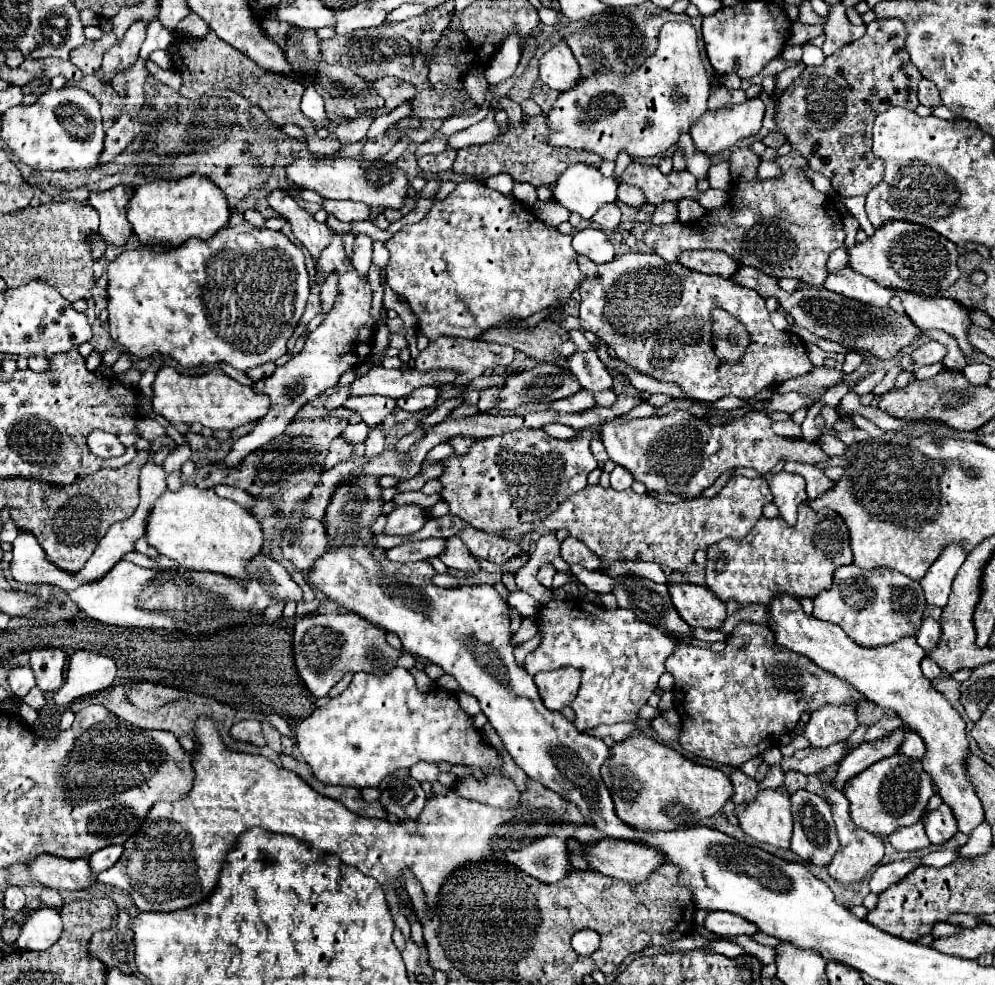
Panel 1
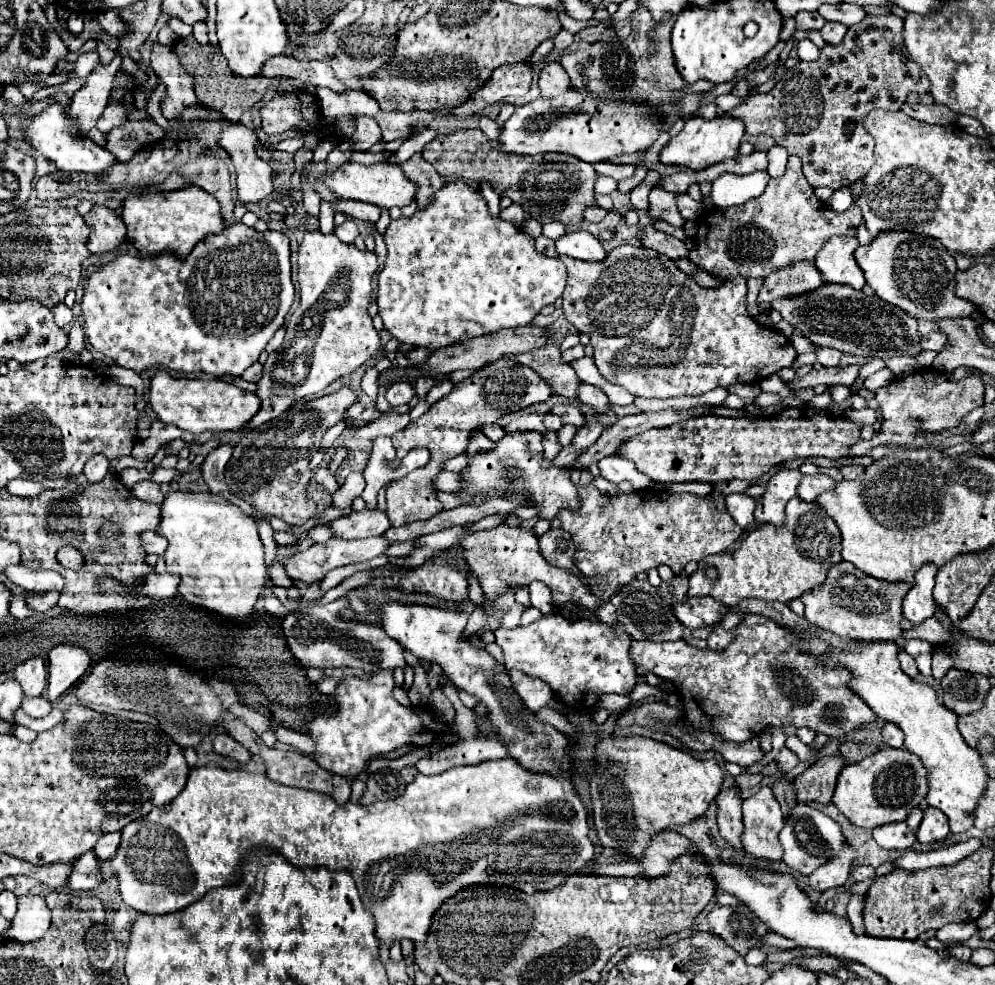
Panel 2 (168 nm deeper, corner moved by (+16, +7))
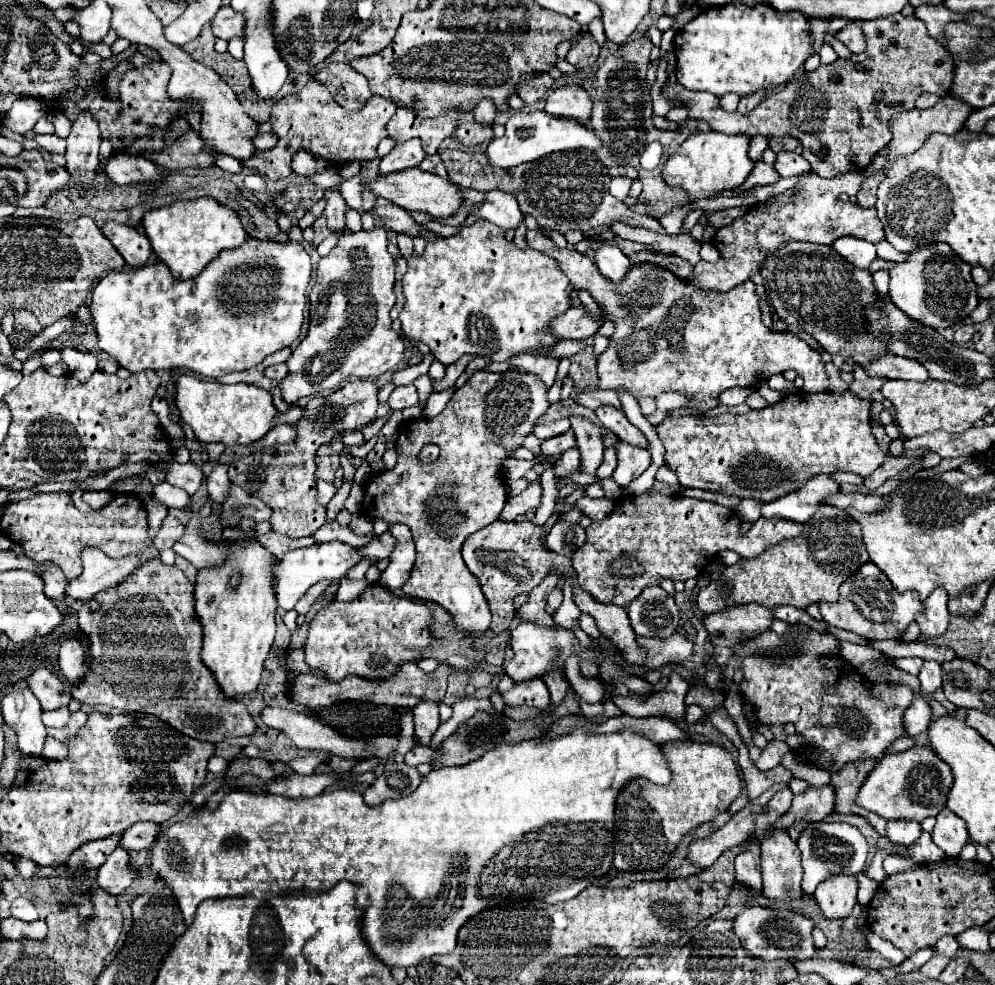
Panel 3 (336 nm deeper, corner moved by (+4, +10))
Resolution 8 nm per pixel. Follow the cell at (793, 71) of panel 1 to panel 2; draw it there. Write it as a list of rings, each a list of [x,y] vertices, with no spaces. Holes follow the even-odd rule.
[[[732,93],[720,95],[715,99],[715,103],[717,104],[718,108],[722,111],[728,111],[736,107],[740,103],[742,103],[742,101],[744,101],[744,98],[739,99]]]

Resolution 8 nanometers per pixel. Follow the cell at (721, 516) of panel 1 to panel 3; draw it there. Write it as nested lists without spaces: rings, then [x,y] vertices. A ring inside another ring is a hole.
[[[634,495],[634,497],[622,499],[622,501],[616,505],[616,511],[614,511],[610,517],[606,517],[602,523],[592,523],[592,525],[586,529],[586,543],[572,555],[572,567],[574,567],[576,575],[578,575],[578,587],[580,587],[582,591],[590,593],[590,595],[592,595],[596,601],[600,601],[600,603],[612,603],[612,605],[618,605],[618,607],[628,607],[630,601],[642,593],[642,589],[646,589],[646,587],[650,587],[650,585],[660,585],[664,579],[670,579],[670,581],[688,581],[688,579],[692,579],[692,577],[698,577],[698,573],[710,563],[710,557],[714,559],[714,557],[716,557],[720,551],[724,551],[726,547],[740,547],[740,555],[746,557],[746,559],[752,559],[752,557],[760,555],[760,553],[764,553],[768,547],[782,543],[784,539],[794,539],[796,535],[802,533],[802,529],[804,529],[804,525],[800,525],[800,523],[792,523],[792,521],[787,521],[779,517],[773,517],[771,519],[760,517],[746,535],[740,535],[740,519],[736,517],[736,513],[734,513],[732,509],[726,509],[726,507],[718,505],[718,503],[700,501],[700,499],[690,499],[690,497]]]

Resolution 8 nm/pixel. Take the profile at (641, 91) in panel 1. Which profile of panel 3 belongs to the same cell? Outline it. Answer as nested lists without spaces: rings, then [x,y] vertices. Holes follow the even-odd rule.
[[[518,111],[508,119],[506,133],[488,145],[486,157],[490,165],[510,169],[510,167],[518,167],[528,161],[536,161],[554,151],[568,151],[568,149],[580,149],[580,147],[584,149],[600,147],[600,139],[596,137],[592,129],[584,129],[582,125],[576,125],[574,121],[564,121],[562,117],[560,119],[548,117],[548,113],[544,111],[534,111],[534,113]]]

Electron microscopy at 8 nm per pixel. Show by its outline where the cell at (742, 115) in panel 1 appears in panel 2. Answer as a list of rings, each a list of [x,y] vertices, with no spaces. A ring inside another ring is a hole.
[[[692,116],[686,120],[682,132],[664,146],[664,150],[660,152],[660,160],[664,160],[664,164],[680,164],[694,170],[702,170],[726,158],[736,158],[742,136],[744,136],[744,124],[740,118],[716,116],[712,120],[706,120],[702,116]]]

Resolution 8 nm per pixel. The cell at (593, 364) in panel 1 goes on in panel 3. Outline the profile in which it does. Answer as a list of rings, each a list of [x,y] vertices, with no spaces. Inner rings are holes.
[[[604,407],[604,409],[598,409],[596,411],[600,423],[610,429],[620,441],[624,443],[630,443],[630,445],[638,445],[638,447],[648,447],[648,439],[644,437],[644,433],[634,427],[624,413],[620,413],[618,409],[612,409],[612,407]]]

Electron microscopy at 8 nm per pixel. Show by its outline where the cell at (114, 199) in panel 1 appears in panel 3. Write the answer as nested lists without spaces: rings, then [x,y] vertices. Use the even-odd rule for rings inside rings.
[[[108,221],[102,227],[102,233],[110,239],[116,251],[124,257],[130,267],[144,267],[152,249],[148,237],[140,229],[130,229],[126,225]]]

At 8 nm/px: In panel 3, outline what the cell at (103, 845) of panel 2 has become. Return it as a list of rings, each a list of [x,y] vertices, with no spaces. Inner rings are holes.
[[[144,821],[144,823],[134,823],[130,829],[124,831],[120,847],[128,849],[128,851],[138,851],[138,849],[148,849],[152,847],[154,839],[160,833],[160,825],[152,823],[152,821]]]

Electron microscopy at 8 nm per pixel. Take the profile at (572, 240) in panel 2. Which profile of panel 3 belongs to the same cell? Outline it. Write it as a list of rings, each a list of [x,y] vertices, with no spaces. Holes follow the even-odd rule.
[[[602,245],[596,253],[594,253],[594,261],[598,263],[598,269],[604,277],[608,277],[612,283],[620,283],[628,269],[630,269],[630,261],[628,257],[614,245]]]

